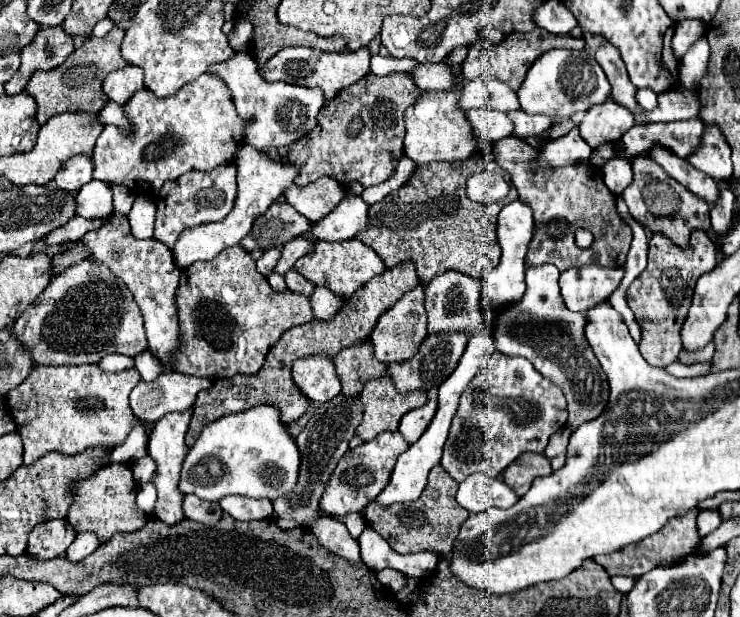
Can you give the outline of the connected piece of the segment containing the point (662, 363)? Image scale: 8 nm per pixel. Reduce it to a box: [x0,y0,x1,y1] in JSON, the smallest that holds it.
[628,231,716,367]

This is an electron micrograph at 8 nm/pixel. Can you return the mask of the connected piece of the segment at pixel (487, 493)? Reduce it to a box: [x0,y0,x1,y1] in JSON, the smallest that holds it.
[456,473,518,513]

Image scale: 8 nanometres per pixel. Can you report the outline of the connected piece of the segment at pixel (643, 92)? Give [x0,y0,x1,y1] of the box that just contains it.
[636,88,658,111]

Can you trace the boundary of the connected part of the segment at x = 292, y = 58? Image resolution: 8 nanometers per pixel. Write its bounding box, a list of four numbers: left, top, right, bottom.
[260,47,370,99]

